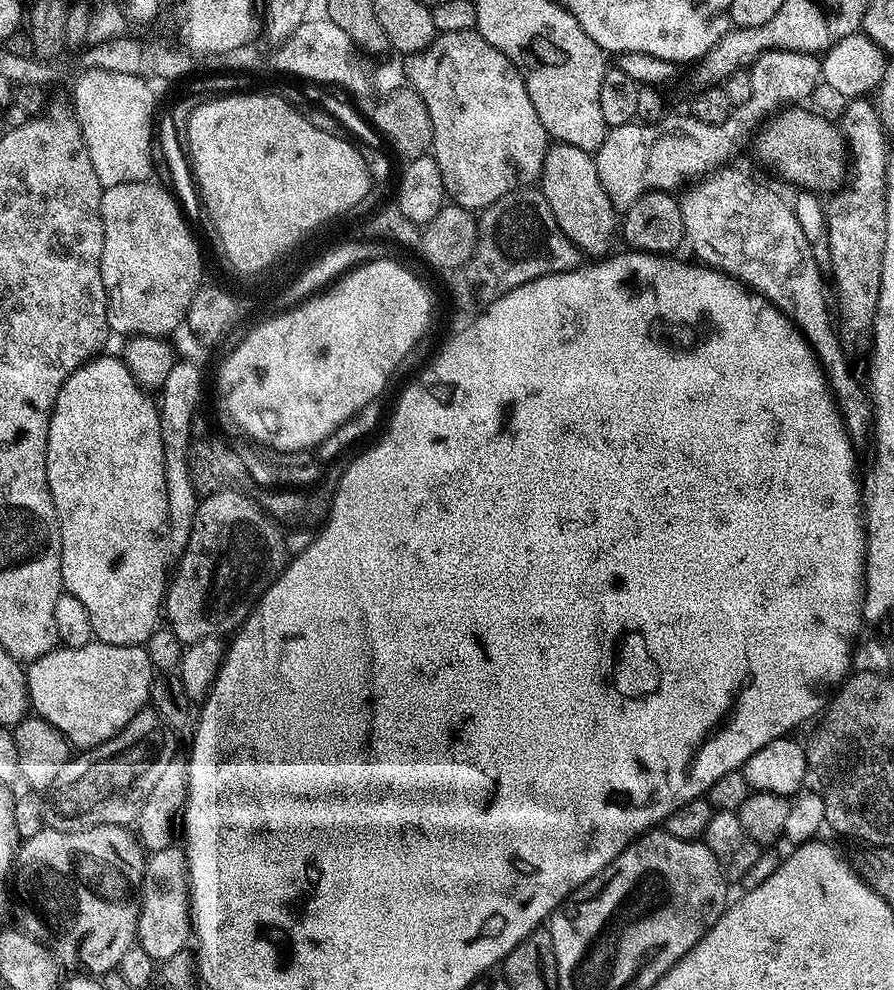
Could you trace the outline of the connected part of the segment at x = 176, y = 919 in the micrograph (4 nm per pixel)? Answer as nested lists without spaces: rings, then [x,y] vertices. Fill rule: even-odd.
[[[173,846],[171,848],[167,848],[166,850],[158,850],[157,852],[151,853],[144,861],[144,881],[140,883],[138,889],[138,903],[140,905],[140,913],[138,914],[138,918],[136,919],[136,939],[138,941],[139,946],[142,950],[146,950],[146,953],[150,956],[152,960],[155,962],[163,962],[165,960],[169,960],[170,958],[174,958],[174,954],[178,954],[179,952],[185,951],[186,945],[184,943],[189,943],[190,940],[190,905],[188,903],[188,864],[184,859],[183,851],[179,847]]]

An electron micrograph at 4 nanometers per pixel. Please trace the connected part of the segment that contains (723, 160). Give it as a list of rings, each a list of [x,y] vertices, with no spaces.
[[[771,48],[750,65],[750,71],[754,86],[750,99],[733,108],[730,118],[718,122],[718,126],[706,126],[706,122],[698,122],[691,114],[668,114],[657,124],[633,122],[609,128],[594,159],[598,178],[608,191],[612,207],[627,210],[647,192],[675,193],[687,180],[699,181],[734,161],[765,121],[789,106],[804,102],[816,84],[821,83],[821,57],[810,52]]]

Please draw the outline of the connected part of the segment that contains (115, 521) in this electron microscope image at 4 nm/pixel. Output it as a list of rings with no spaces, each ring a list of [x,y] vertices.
[[[97,354],[80,368],[74,369],[66,382],[58,390],[52,407],[52,417],[48,427],[46,442],[46,478],[52,501],[58,514],[60,527],[60,569],[62,570],[63,591],[78,598],[90,613],[93,637],[101,644],[114,646],[147,645],[150,634],[162,620],[162,609],[168,581],[170,579],[170,553],[168,550],[168,507],[166,506],[166,470],[162,454],[162,430],[160,429],[160,409],[157,401],[150,397],[149,389],[136,380],[128,365],[119,355]]]

